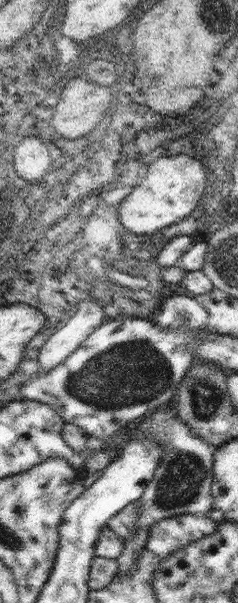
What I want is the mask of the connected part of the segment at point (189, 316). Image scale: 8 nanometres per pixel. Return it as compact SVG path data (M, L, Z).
M173 294L162 304L155 321L162 329L198 329L208 321L208 310L204 309L193 297Z

